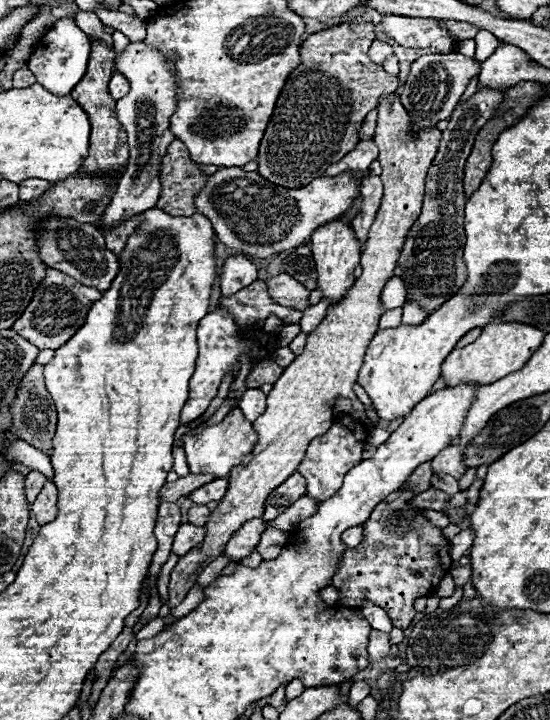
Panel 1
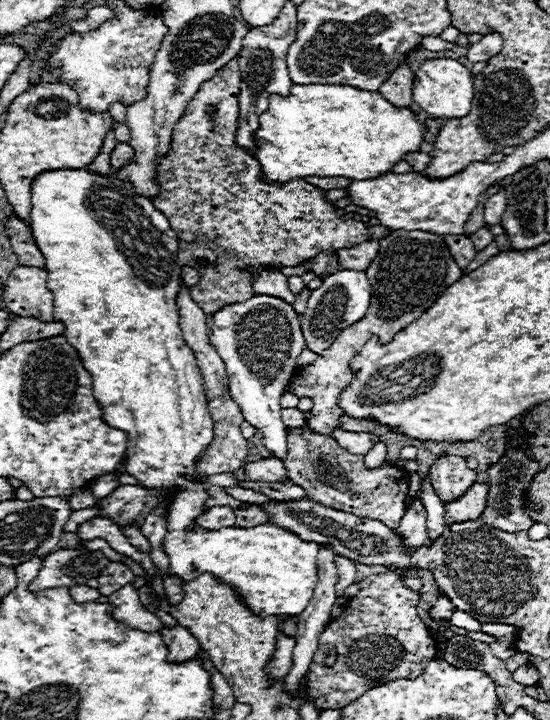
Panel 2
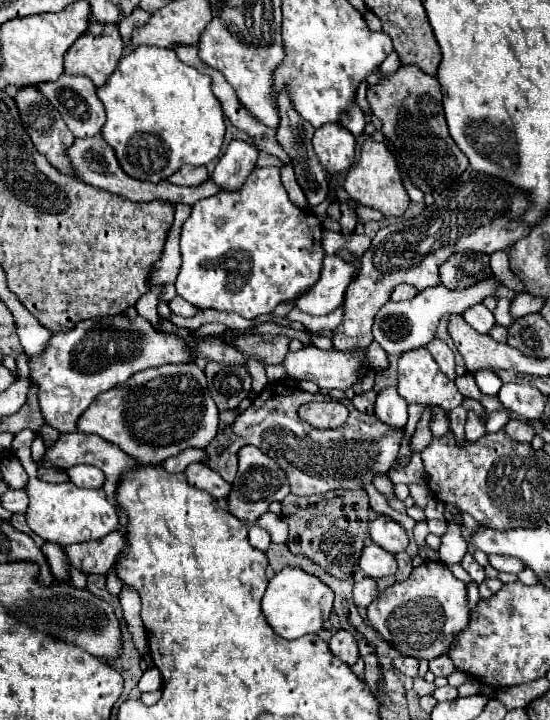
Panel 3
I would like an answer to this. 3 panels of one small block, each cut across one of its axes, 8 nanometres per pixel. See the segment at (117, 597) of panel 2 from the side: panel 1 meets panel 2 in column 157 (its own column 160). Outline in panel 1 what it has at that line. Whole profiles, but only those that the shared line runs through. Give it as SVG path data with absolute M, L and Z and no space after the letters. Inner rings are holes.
M156 616L154 620L150 620L138 634L136 634L136 640L146 640L146 638L152 638L152 636L156 636L158 632L162 632L164 630L164 618L160 618L160 616Z

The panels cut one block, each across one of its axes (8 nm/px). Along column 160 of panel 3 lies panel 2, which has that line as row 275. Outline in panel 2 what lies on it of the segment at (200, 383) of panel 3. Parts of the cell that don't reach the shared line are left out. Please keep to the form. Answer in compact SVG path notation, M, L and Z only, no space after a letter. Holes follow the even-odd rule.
M394 230L390 236L380 240L378 256L368 266L366 276L372 284L372 300L366 316L340 332L332 348L326 350L328 356L318 356L314 364L300 368L288 384L290 394L298 398L306 396L314 402L308 424L314 432L324 432L324 436L332 436L332 432L340 428L340 416L344 416L344 410L340 410L338 398L344 388L354 380L350 360L356 356L356 352L360 352L360 348L372 336L378 336L382 344L388 344L396 336L396 332L404 330L404 326L412 324L412 320L418 320L450 284L460 280L462 270L450 256L440 236L418 230Z

